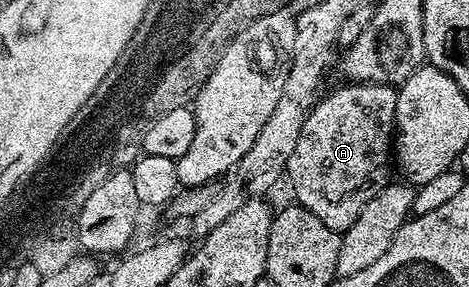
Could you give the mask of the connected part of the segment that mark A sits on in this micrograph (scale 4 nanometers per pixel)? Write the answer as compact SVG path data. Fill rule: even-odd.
M354 82L344 83L344 88L335 88L327 97L316 99L312 109L308 112L305 122L301 126L301 134L297 134L297 146L293 146L293 154L289 154L289 162L287 163L286 179L291 179L291 188L295 191L294 203L300 208L309 210L313 214L317 214L317 218L321 218L321 222L325 222L325 226L329 226L334 232L343 233L346 228L353 226L353 222L357 218L357 214L361 214L361 210L365 210L365 202L369 202L369 198L376 196L387 183L387 164L393 160L393 133L395 131L395 111L397 110L398 91L389 84L356 84Z

